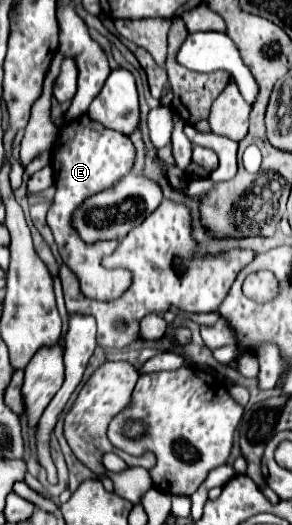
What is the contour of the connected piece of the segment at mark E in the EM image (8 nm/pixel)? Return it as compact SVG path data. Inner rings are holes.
M86 113L80 115L78 119L66 121L58 129L58 137L52 147L52 169L54 169L54 181L56 181L56 195L46 215L46 221L48 221L48 227L52 229L62 261L78 275L80 289L90 299L98 299L98 289L90 289L90 271L94 267L102 267L100 265L102 257L116 251L118 239L84 243L72 225L72 215L86 199L94 197L100 191L112 189L134 167L134 161L136 161L136 149L132 141L126 135L118 131L110 131L104 125L92 121Z

